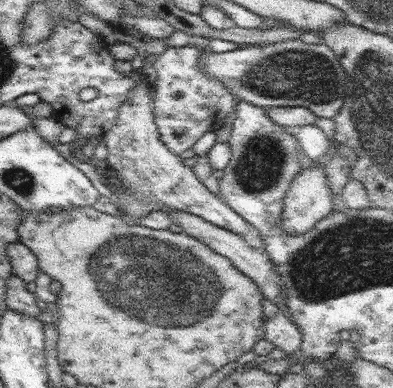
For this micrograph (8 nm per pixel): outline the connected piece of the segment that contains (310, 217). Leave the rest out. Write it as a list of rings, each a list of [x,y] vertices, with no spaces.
[[[321,162],[302,170],[284,198],[282,229],[287,235],[306,234],[334,210],[332,191]]]

